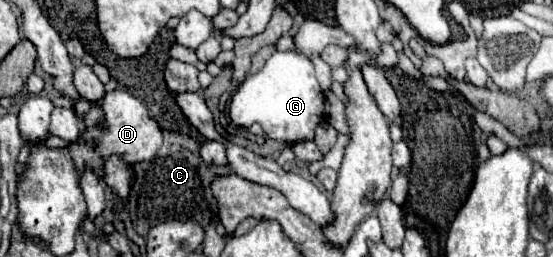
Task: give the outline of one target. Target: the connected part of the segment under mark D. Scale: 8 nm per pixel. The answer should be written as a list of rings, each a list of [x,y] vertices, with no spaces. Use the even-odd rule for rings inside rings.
[[[117,89],[117,91],[111,91],[111,93],[105,95],[101,107],[105,109],[107,127],[105,129],[87,129],[83,133],[83,141],[85,141],[83,145],[71,143],[67,147],[73,155],[73,159],[75,159],[75,167],[79,169],[79,173],[81,173],[83,165],[89,165],[97,175],[101,175],[101,167],[111,155],[119,155],[127,163],[139,163],[139,161],[151,159],[159,151],[159,147],[161,147],[161,129],[149,117],[147,107],[141,105],[139,99],[135,99],[127,91]],[[93,143],[95,143],[95,149],[93,149]]]

